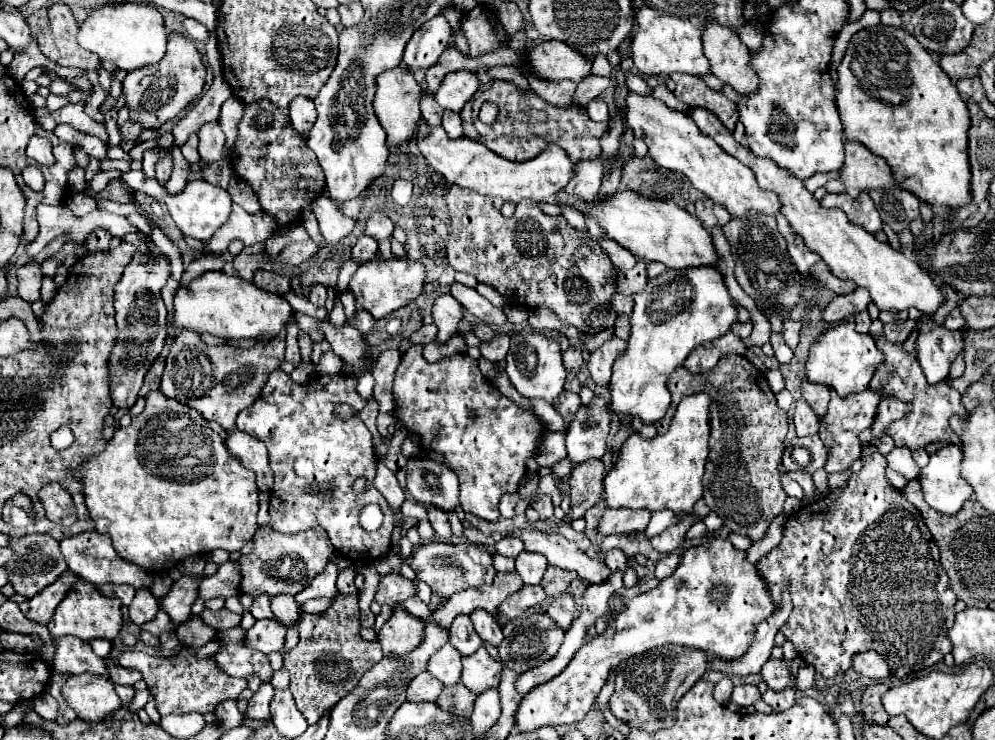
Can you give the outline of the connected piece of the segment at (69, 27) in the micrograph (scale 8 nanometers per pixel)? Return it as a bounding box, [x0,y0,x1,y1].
[38,2,100,68]

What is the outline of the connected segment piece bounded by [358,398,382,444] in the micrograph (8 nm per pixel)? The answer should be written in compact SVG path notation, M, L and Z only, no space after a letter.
M373 398L368 399L366 406L358 413L358 416L370 430L374 444L380 443L382 440L381 435L376 428L376 419L378 413L378 403Z

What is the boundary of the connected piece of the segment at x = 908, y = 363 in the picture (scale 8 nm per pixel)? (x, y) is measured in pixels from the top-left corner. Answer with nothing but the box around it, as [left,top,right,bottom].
[870,336,968,450]

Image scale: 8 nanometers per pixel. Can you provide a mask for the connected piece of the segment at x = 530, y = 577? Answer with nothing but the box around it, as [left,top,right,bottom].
[516,550,548,584]

